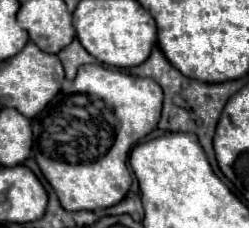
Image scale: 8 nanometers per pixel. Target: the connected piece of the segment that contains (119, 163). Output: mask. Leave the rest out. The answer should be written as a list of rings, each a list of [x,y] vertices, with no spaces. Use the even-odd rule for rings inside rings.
[[[82,65],[78,69],[76,79],[70,83],[66,93],[60,93],[46,105],[46,109],[32,119],[34,131],[34,149],[32,155],[42,169],[46,181],[56,191],[60,205],[66,211],[94,211],[106,209],[120,203],[132,183],[128,171],[128,155],[130,149],[144,139],[160,119],[162,111],[162,89],[156,81],[126,75],[118,69],[106,69],[102,65]]]

